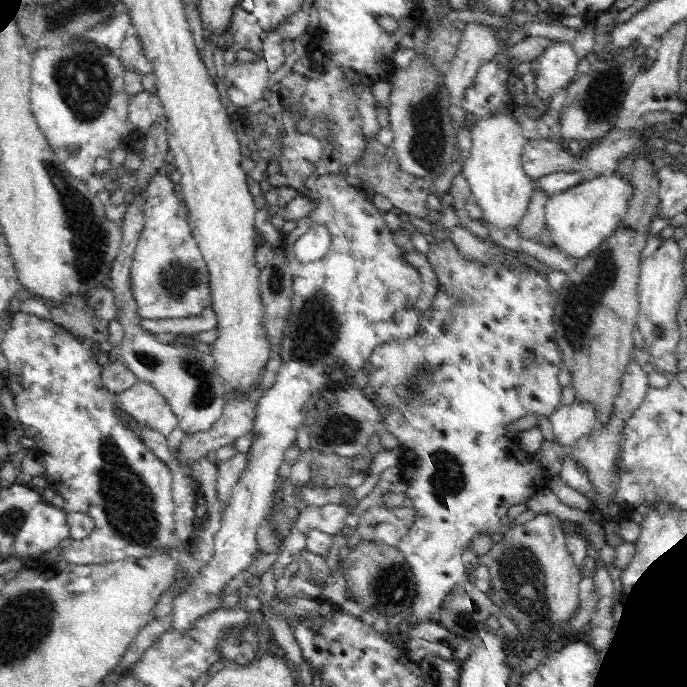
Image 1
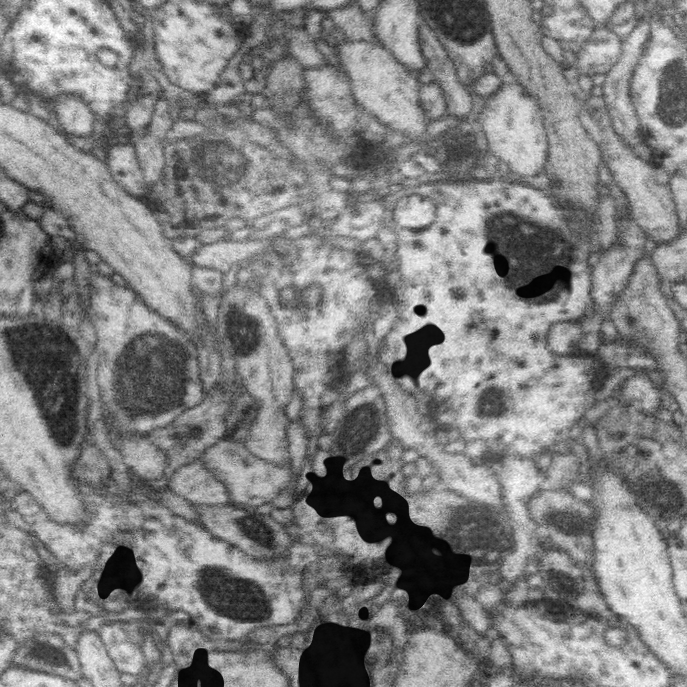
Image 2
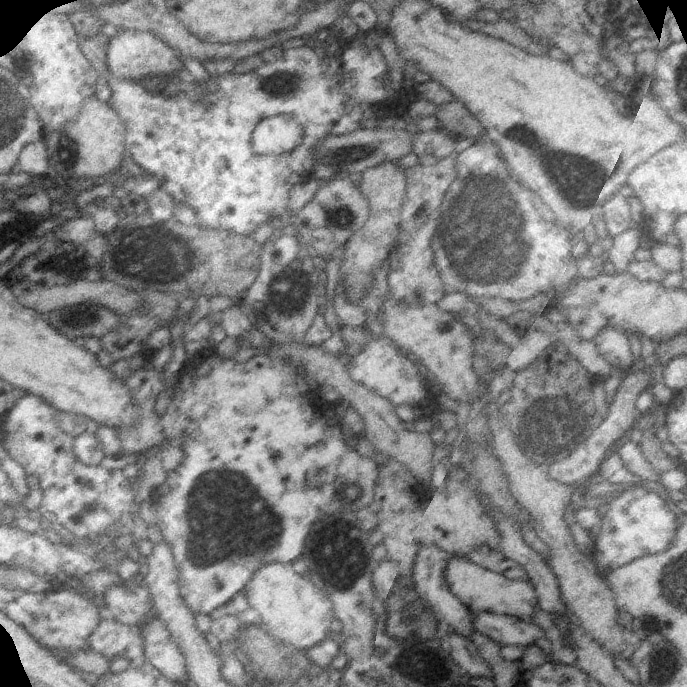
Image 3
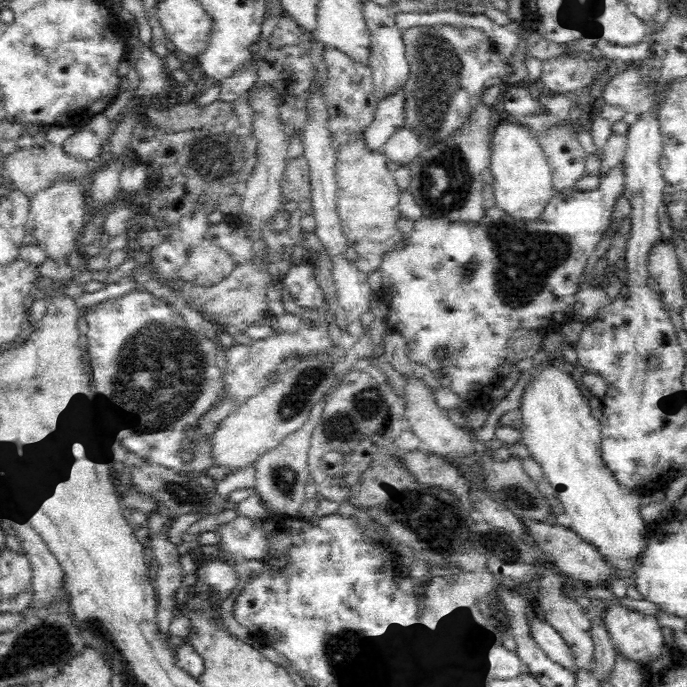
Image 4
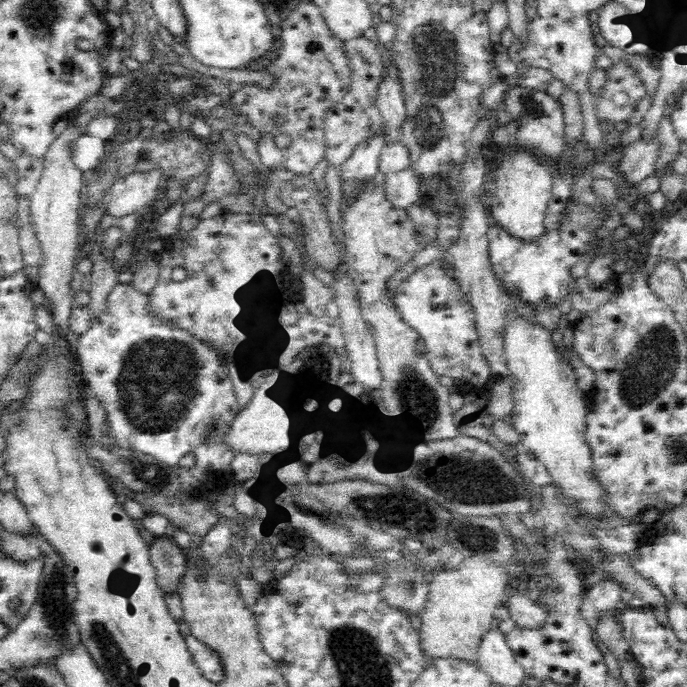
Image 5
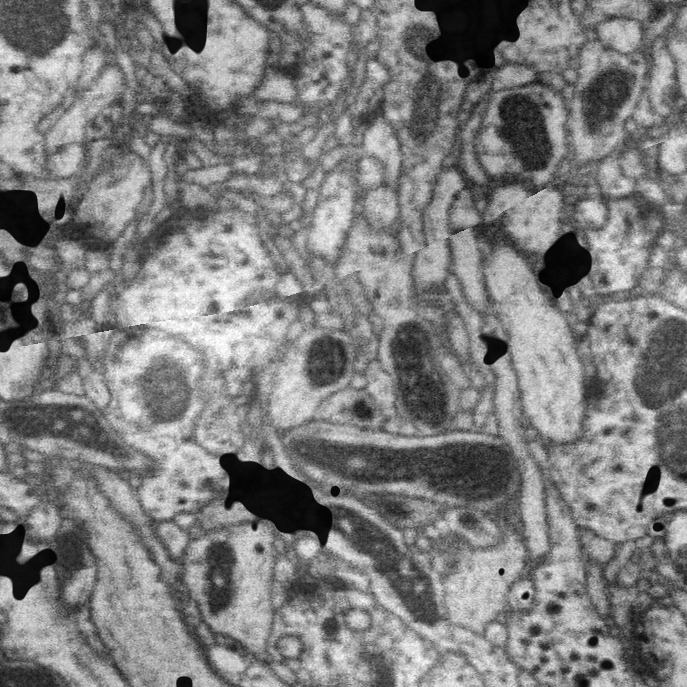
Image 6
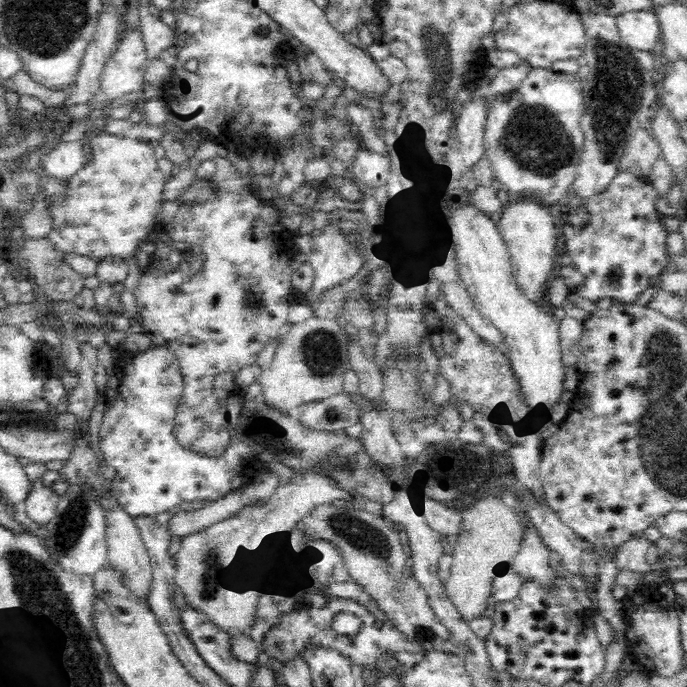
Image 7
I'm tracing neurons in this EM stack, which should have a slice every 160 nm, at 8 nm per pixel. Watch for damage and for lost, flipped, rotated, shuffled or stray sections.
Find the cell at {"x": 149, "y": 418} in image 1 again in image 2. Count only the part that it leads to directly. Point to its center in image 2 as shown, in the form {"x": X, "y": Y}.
{"x": 193, "y": 482}

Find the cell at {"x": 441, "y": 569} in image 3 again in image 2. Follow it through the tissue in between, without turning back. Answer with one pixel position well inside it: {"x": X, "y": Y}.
{"x": 397, "y": 17}

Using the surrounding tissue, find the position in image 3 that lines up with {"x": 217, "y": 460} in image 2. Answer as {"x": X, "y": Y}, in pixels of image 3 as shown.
{"x": 390, "y": 201}

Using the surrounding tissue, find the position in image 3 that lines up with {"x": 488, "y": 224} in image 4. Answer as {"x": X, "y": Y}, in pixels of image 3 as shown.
{"x": 276, "y": 533}

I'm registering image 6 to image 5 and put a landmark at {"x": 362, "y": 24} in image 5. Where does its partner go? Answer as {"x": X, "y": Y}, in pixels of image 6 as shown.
{"x": 352, "y": 27}

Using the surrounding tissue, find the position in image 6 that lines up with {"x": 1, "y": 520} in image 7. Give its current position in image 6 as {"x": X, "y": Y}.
{"x": 11, "y": 517}

